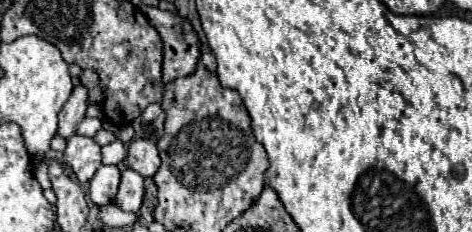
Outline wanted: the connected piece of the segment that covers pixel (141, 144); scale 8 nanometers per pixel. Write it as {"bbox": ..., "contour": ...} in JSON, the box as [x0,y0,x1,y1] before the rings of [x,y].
{"bbox":[126,139,160,177],"contour":[[[136,139],[128,145],[128,157],[126,165],[140,173],[142,177],[154,177],[154,173],[160,167],[160,155],[154,141],[148,139]]]}

